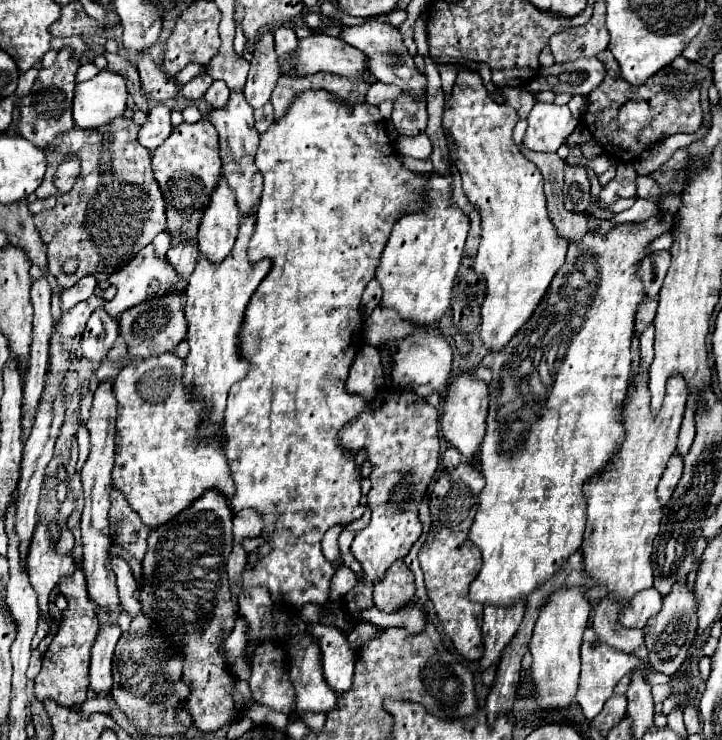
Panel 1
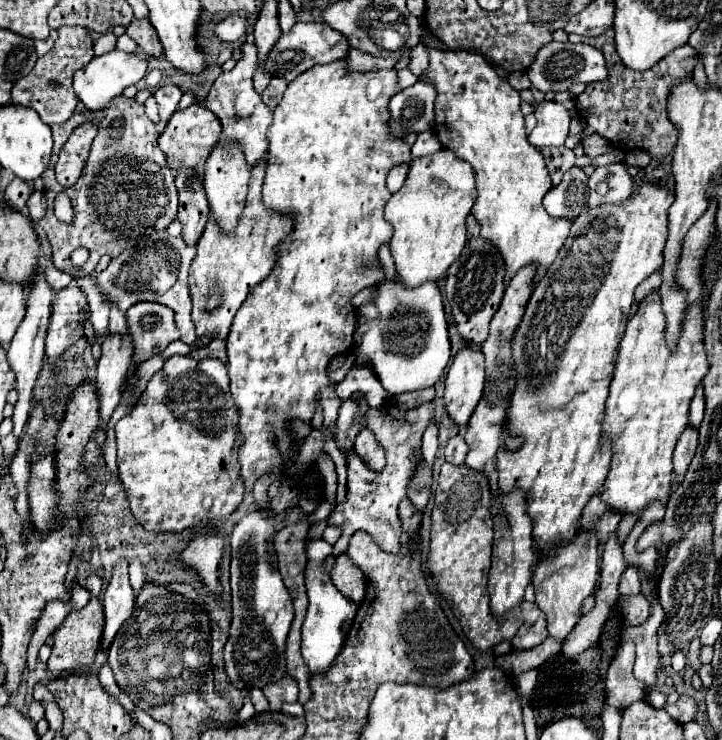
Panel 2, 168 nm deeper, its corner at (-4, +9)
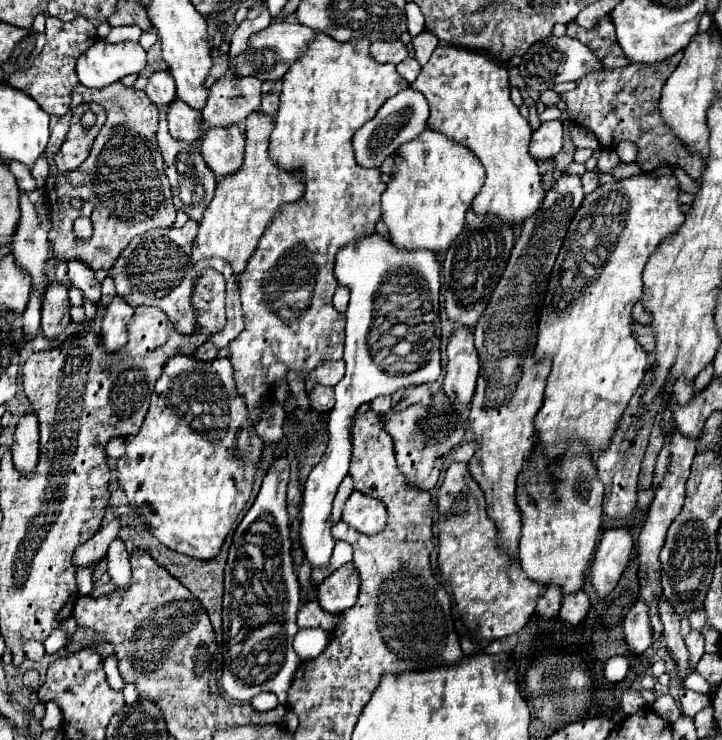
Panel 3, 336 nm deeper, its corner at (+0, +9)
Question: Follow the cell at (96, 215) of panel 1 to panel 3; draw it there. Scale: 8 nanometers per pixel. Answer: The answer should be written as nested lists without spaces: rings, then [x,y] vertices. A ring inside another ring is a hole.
[[[115,82],[103,90],[93,90],[85,88],[83,84],[77,84],[71,90],[71,106],[75,108],[83,102],[103,104],[107,120],[95,140],[89,158],[71,172],[59,172],[53,164],[53,156],[57,154],[57,142],[63,142],[67,136],[71,112],[61,118],[51,116],[53,134],[47,148],[51,172],[45,188],[57,188],[57,196],[51,204],[53,220],[49,230],[49,242],[55,260],[83,260],[93,270],[109,270],[121,250],[137,234],[145,234],[151,228],[171,228],[175,222],[175,206],[171,200],[169,180],[163,172],[163,156],[155,142],[159,110],[149,100],[149,96],[143,90],[125,88],[121,82]],[[71,198],[83,200],[83,208],[79,212],[71,206]],[[79,216],[87,216],[93,220],[93,236],[89,240],[79,240],[73,232],[73,222]]]

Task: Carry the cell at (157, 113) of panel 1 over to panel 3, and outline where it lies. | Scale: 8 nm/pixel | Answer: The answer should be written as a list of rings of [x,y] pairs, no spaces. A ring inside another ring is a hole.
[[[157,70],[151,78],[149,84],[145,88],[147,96],[157,104],[157,106],[167,106],[171,104],[171,100],[177,98],[175,94],[175,82],[169,70]]]

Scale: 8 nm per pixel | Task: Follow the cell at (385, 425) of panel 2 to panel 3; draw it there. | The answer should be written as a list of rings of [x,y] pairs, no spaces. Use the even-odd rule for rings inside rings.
[[[353,492],[343,508],[343,522],[365,534],[377,534],[387,522],[387,510],[379,500]]]

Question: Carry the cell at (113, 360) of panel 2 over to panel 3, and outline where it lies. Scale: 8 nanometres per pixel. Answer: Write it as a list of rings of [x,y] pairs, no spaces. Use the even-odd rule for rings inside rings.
[[[115,296],[107,306],[103,316],[103,344],[109,352],[119,350],[127,342],[127,322],[135,314],[135,308],[129,306],[121,296]]]

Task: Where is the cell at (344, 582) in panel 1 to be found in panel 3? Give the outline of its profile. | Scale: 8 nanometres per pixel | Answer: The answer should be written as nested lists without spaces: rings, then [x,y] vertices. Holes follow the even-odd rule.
[[[351,564],[335,570],[321,586],[319,586],[319,606],[329,614],[341,614],[351,608],[359,594],[359,576],[355,576],[355,568]]]

